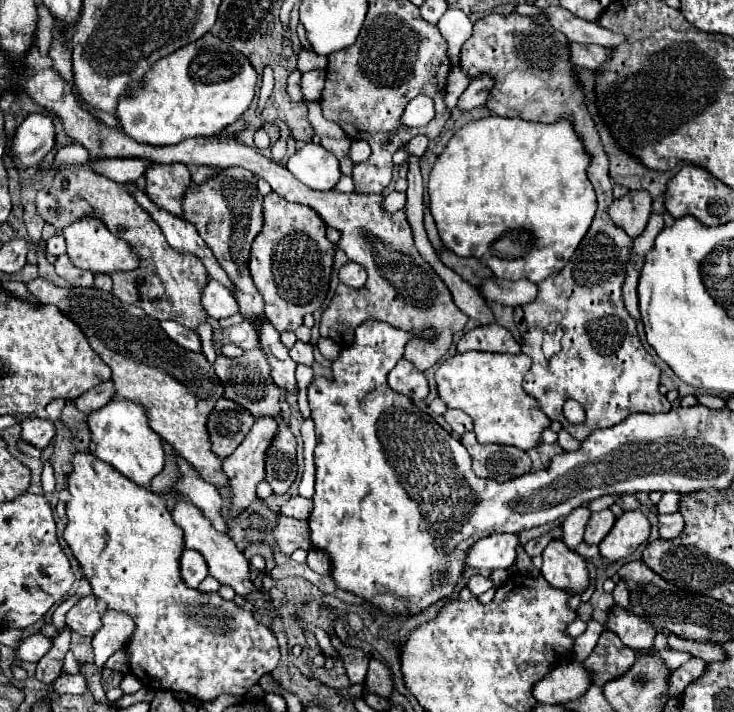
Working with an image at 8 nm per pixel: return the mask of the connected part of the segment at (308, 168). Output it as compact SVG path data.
M307 142L287 160L287 170L315 190L333 190L341 178L339 160L313 142Z

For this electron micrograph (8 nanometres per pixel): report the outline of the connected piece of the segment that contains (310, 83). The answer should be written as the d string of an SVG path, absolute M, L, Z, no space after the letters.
M311 70L301 78L301 92L307 100L319 100L325 82L325 70Z

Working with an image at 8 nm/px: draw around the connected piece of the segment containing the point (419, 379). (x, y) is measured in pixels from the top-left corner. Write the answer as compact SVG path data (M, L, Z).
M401 358L397 366L389 372L389 384L393 386L395 392L407 394L409 398L425 400L429 394L429 384L423 372L419 372L411 362Z

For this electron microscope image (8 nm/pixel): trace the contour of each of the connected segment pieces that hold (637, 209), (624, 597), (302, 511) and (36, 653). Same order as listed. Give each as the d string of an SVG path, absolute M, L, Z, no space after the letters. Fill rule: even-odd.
M635 190L609 206L611 220L623 228L631 238L639 236L651 216L651 196L647 190Z
M623 580L617 582L617 588L613 590L613 598L615 598L617 606L621 606L621 608L629 606L629 590L627 590L627 584Z
M295 496L295 498L289 498L283 506L281 506L281 514L283 516L293 516L297 520L307 520L309 514L313 510L313 502L303 498L303 496Z
M31 634L27 638L21 638L15 648L15 662L17 664L31 664L39 662L53 646L53 640L43 634Z

